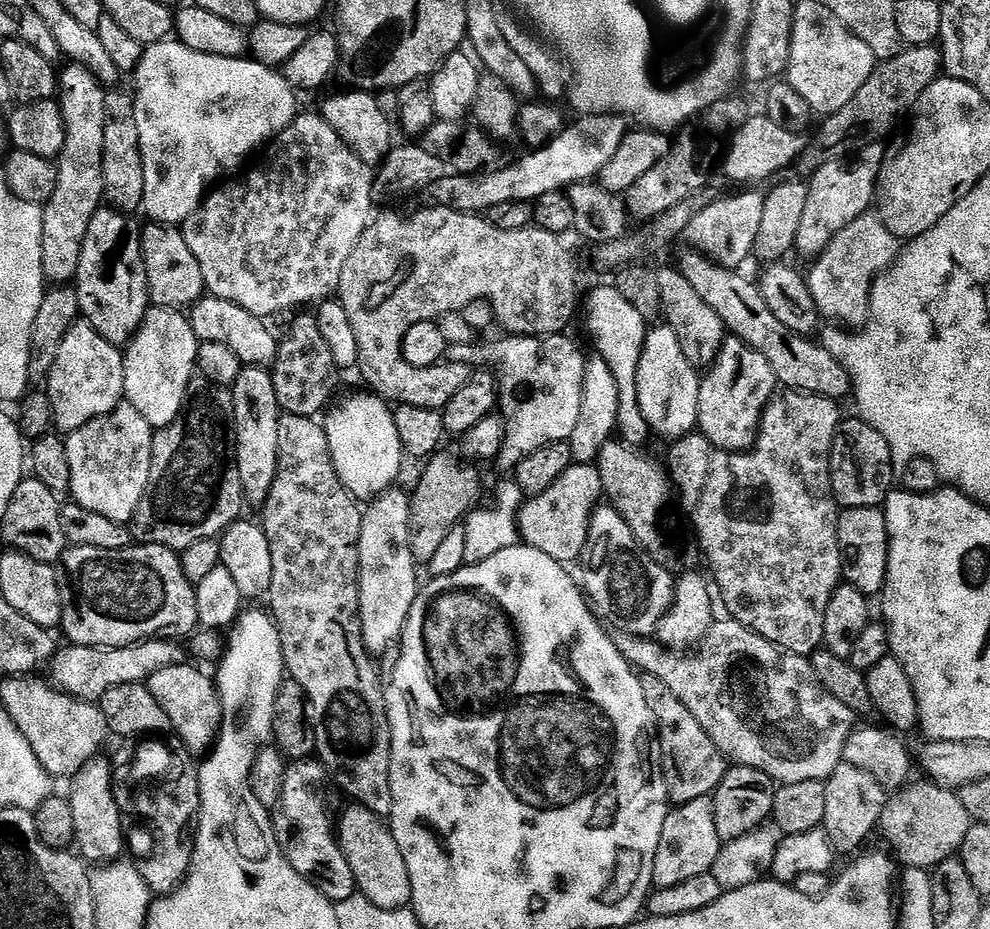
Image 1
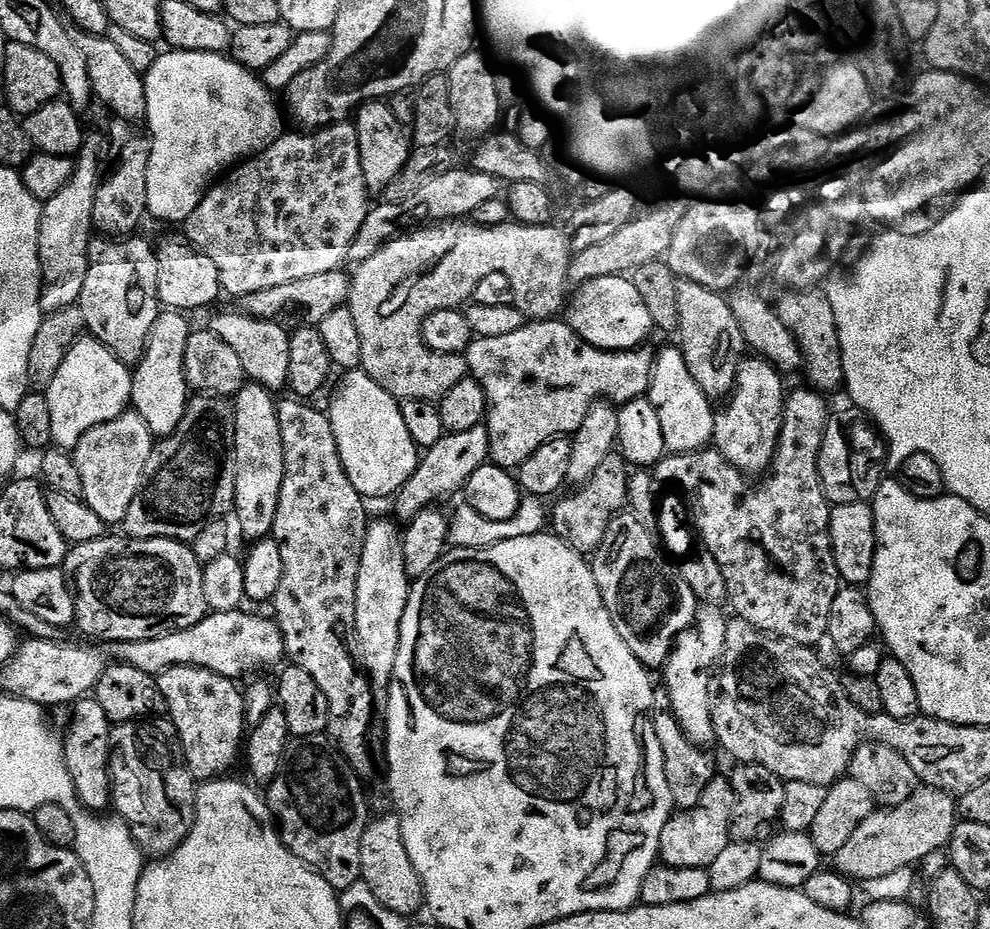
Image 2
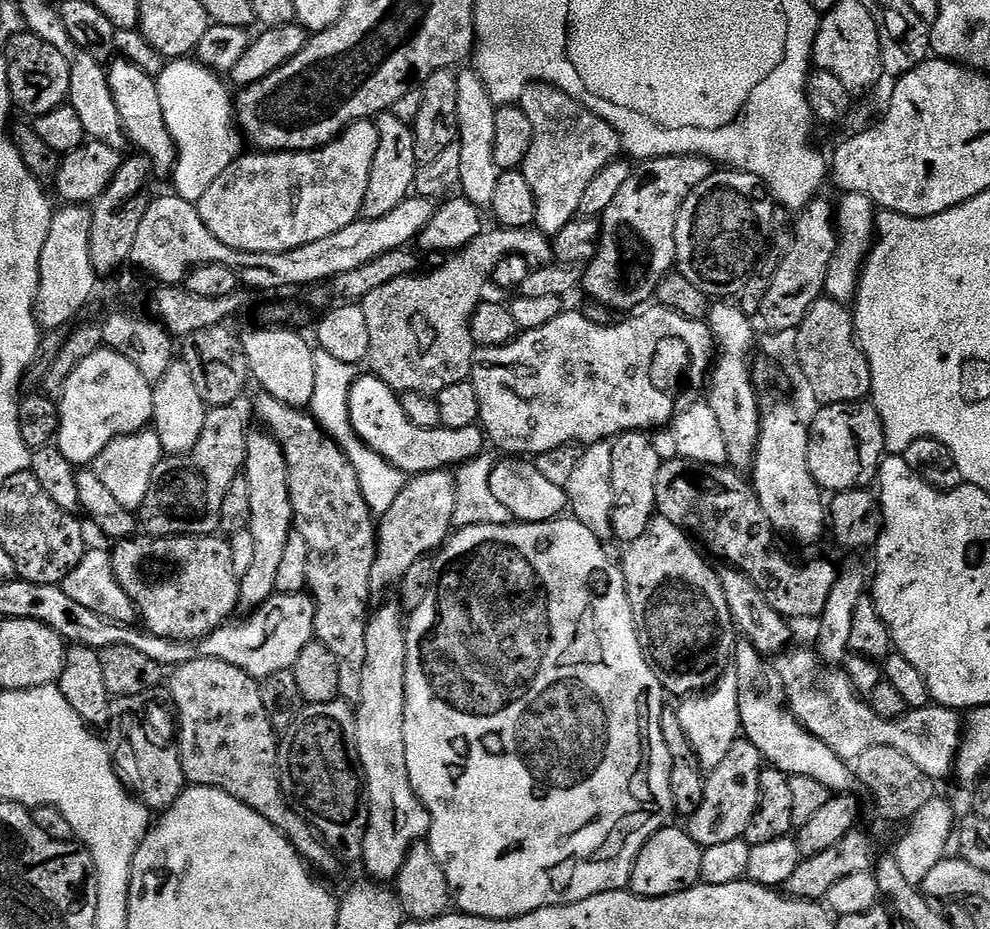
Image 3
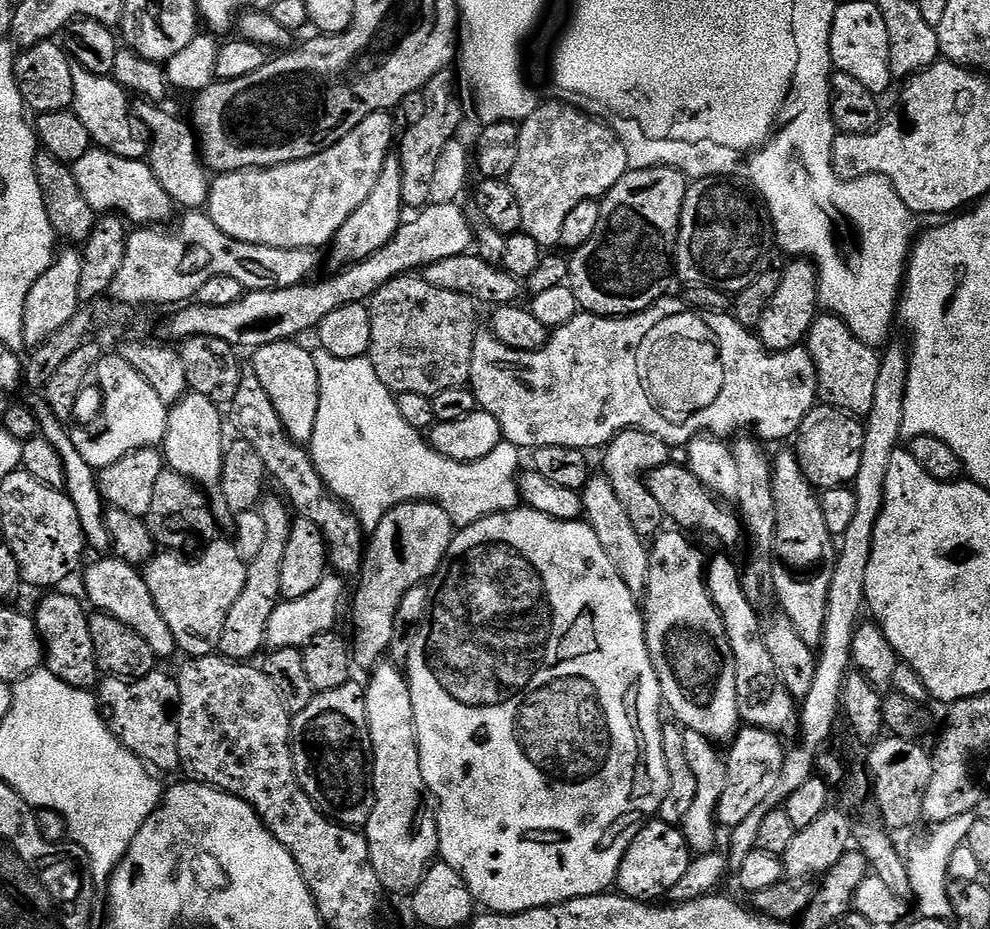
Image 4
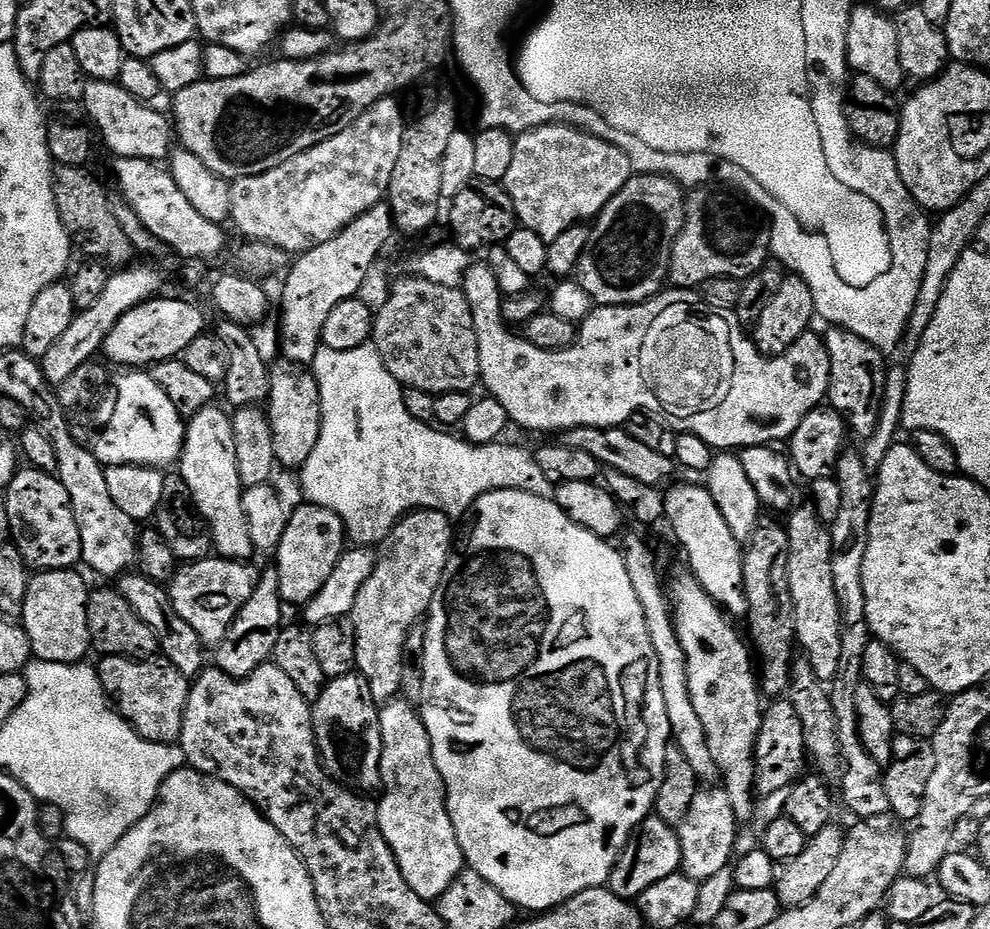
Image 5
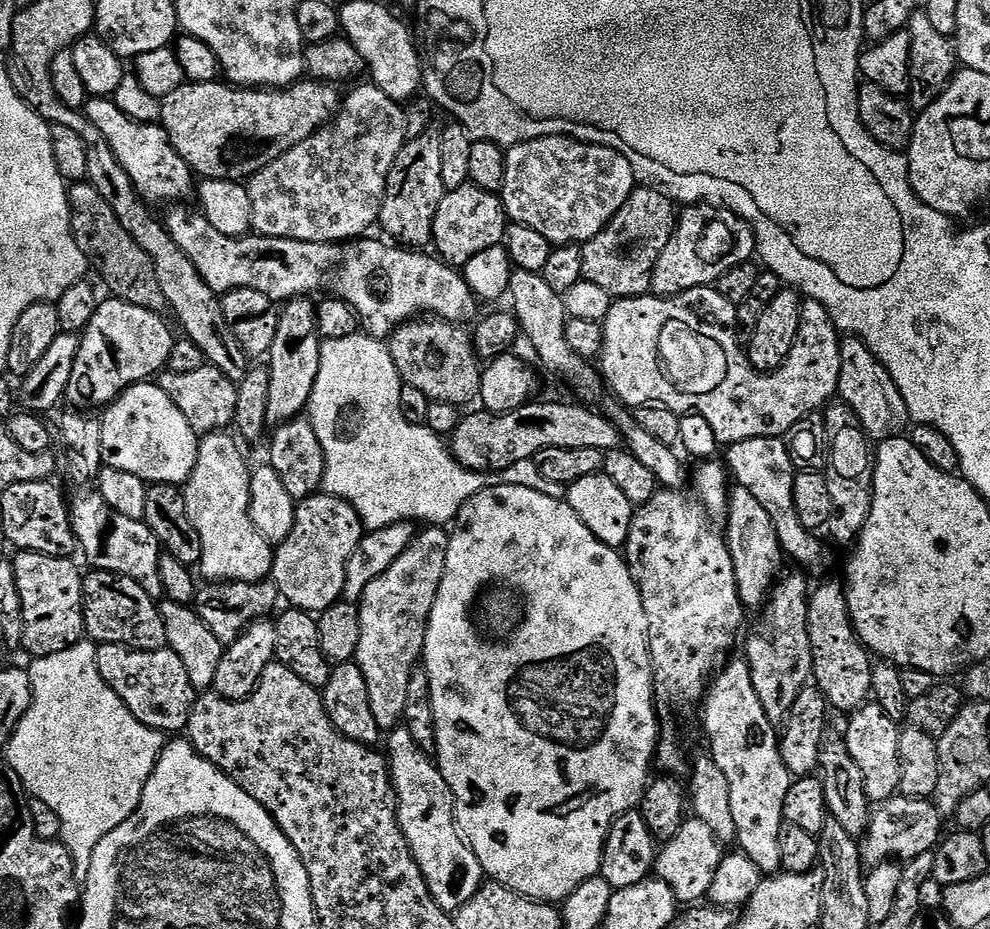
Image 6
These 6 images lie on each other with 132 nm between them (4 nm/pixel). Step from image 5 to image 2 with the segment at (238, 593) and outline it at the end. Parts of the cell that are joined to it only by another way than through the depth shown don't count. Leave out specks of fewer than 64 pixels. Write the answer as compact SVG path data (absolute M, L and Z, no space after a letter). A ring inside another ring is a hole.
M166 538L119 539L113 544L101 543L99 540L77 544L68 553L67 563L72 564L70 580L74 585L76 597L74 624L92 639L89 641L108 640L109 645L118 642L142 642L178 630L192 628L209 615L210 609L203 586L205 565L201 564L185 541Z

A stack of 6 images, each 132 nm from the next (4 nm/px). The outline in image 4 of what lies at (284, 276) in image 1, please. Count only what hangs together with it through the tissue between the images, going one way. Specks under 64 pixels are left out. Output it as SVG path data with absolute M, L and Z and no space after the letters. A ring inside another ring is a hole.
M375 112L370 118L362 118L346 138L342 138L334 146L324 152L314 154L305 160L279 164L273 168L247 168L241 172L226 172L217 175L211 181L208 189L206 211L209 218L230 238L238 242L246 242L254 246L270 246L271 248L311 248L320 250L331 245L332 237L370 198L386 158L393 151L392 148L392 119L386 112Z

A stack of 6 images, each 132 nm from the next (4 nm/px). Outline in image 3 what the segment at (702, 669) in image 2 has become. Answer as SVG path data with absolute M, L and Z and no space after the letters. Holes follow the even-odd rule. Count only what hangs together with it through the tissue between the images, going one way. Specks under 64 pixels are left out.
M725 671L711 690L703 694L689 695L681 704L684 705L679 705L676 713L682 726L682 734L686 734L700 767L705 773L710 773L724 761L726 754L730 754L730 746L734 746L742 736L740 687L736 681L735 671Z

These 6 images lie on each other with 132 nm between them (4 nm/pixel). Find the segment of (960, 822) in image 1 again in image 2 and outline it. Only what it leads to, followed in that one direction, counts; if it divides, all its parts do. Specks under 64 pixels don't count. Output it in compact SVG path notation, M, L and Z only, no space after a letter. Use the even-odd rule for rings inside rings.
M927 786L917 787L916 793L906 802L902 802L893 808L880 808L854 830L854 834L846 840L846 846L834 854L835 871L845 876L852 882L861 882L866 879L885 877L894 870L901 870L903 867L911 868L919 866L927 856L932 856L935 852L943 853L947 849L948 843L952 841L952 835L958 823L958 800L951 792L943 792L941 788L930 788Z

